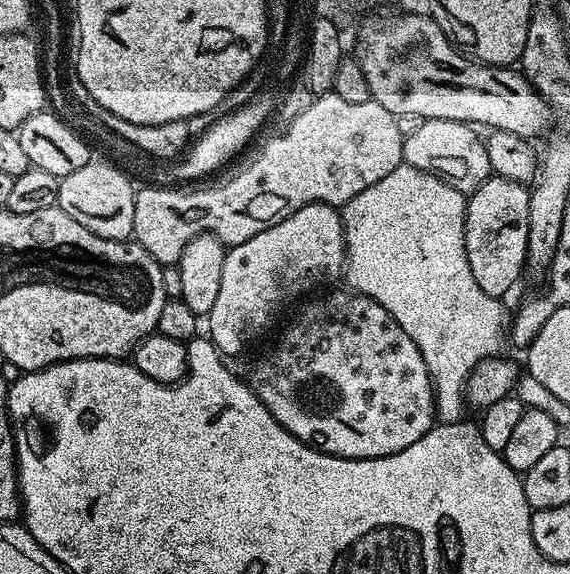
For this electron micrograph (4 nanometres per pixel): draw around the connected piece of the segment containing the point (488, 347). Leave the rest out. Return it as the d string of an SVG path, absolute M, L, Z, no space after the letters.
M401 164L395 167L395 171L391 171L391 175L387 175L384 179L379 179L379 183L367 187L367 191L363 191L359 195L355 195L355 199L351 199L340 210L341 222L343 223L343 231L345 232L345 267L343 270L343 281L349 287L364 287L368 290L367 295L371 299L375 299L375 303L379 303L379 307L389 309L393 305L421 305L421 313L393 313L395 323L399 323L399 327L403 327L403 331L407 331L407 335L411 335L411 339L415 343L415 347L419 347L419 351L423 355L423 363L427 363L429 374L433 380L433 391L437 402L437 417L442 422L450 423L460 421L466 416L467 398L465 396L465 381L469 378L469 372L483 359L498 356L502 352L501 349L501 304L498 298L487 295L487 291L483 291L483 287L479 287L479 283L475 283L475 275L471 275L471 263L467 263L467 243L465 242L465 202L466 194L460 193L455 187L448 184L441 177L437 177L433 173L428 173L426 169L419 167L411 167L407 164Z

